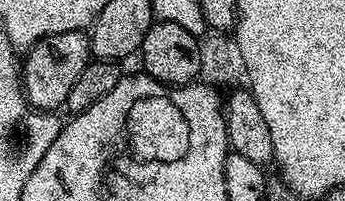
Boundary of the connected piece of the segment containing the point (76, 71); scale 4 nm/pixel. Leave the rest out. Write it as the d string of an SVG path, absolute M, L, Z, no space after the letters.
M83 30L64 31L40 39L25 50L20 65L20 80L27 102L38 111L61 110L68 99L68 91L72 91L76 79L80 79L80 71L84 71L91 60L90 38Z

